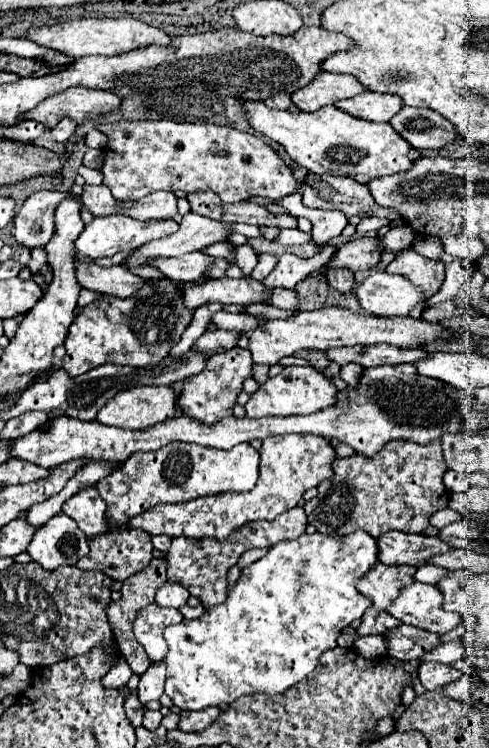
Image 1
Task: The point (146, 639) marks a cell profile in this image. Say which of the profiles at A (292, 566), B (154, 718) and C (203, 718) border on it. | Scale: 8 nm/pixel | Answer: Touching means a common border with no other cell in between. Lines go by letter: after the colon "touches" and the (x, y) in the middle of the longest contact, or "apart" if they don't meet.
A: touches (165, 638)
B: apart
C: apart

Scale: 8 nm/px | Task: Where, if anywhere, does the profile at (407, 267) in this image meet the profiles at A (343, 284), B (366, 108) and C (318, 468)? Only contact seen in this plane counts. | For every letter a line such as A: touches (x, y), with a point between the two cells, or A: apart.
A: apart
B: apart
C: apart

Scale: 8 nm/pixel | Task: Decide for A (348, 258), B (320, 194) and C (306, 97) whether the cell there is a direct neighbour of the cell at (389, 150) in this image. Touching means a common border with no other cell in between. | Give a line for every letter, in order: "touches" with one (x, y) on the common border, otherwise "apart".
A: apart
B: touches (339, 175)
C: touches (317, 110)

